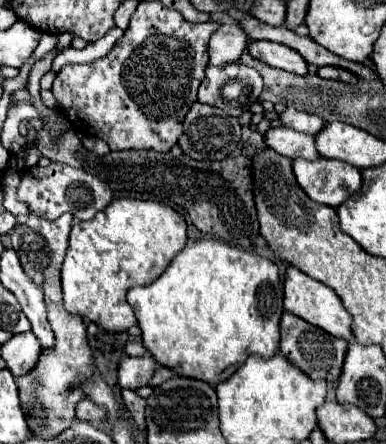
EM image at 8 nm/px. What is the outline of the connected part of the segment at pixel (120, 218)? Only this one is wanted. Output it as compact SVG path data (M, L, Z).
M136 198L112 200L94 220L72 226L62 264L66 310L108 332L130 330L136 324L136 316L126 302L126 292L132 286L146 286L156 280L184 246L186 220L170 206Z

